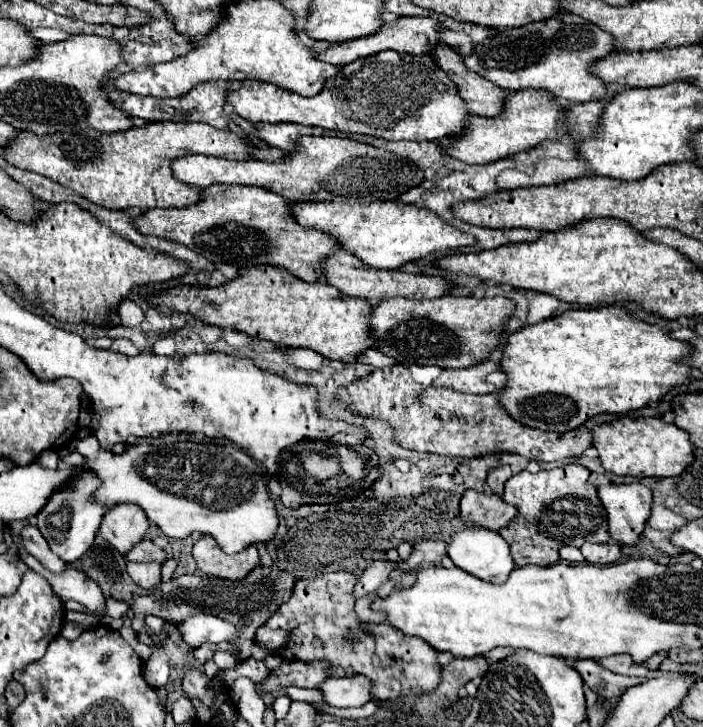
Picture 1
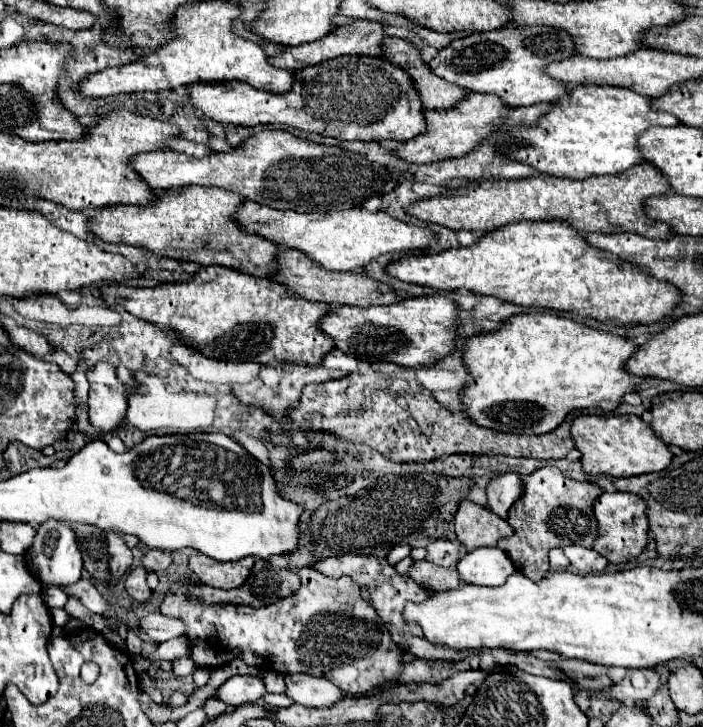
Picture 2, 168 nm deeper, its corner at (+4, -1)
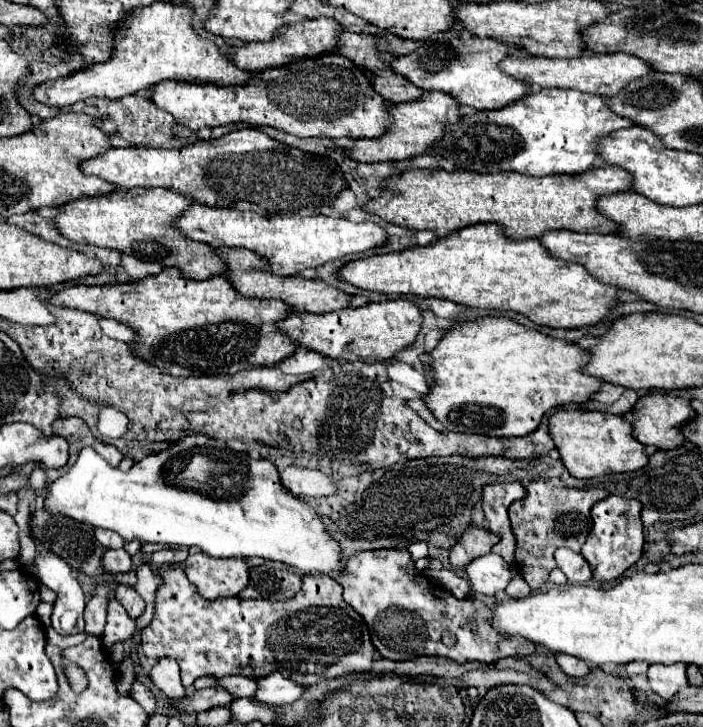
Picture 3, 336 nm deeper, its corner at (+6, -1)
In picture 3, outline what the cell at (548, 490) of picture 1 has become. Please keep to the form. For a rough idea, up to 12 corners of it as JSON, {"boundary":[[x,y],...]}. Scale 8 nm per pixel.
{"boundary":[[533,481],[509,511],[533,591],[559,547],[581,551],[605,489]]}

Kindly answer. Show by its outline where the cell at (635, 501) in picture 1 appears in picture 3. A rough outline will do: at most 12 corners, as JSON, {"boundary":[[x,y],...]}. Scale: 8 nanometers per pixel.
{"boundary":[[609,495],[581,555],[597,583],[643,553],[641,503]]}

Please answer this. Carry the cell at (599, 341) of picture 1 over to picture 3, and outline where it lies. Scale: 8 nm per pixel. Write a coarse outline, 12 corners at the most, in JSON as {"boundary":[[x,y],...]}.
{"boundary":[[505,317],[429,351],[429,411],[519,437],[603,381],[585,349]]}

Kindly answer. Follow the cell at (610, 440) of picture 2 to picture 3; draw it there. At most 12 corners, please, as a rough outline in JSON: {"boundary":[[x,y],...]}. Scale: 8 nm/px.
{"boundary":[[557,411],[549,435],[577,479],[647,465],[631,423]]}

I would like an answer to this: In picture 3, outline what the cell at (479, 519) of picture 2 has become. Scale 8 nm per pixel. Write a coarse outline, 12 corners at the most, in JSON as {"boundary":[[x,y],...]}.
{"boundary":[[469,529],[449,549],[453,569],[465,569],[499,541],[485,529]]}

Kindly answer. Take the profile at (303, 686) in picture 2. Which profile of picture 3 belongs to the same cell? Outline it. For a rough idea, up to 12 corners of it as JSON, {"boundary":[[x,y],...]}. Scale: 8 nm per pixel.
{"boundary":[[281,673],[257,679],[253,697],[265,705],[289,705],[301,687]]}

